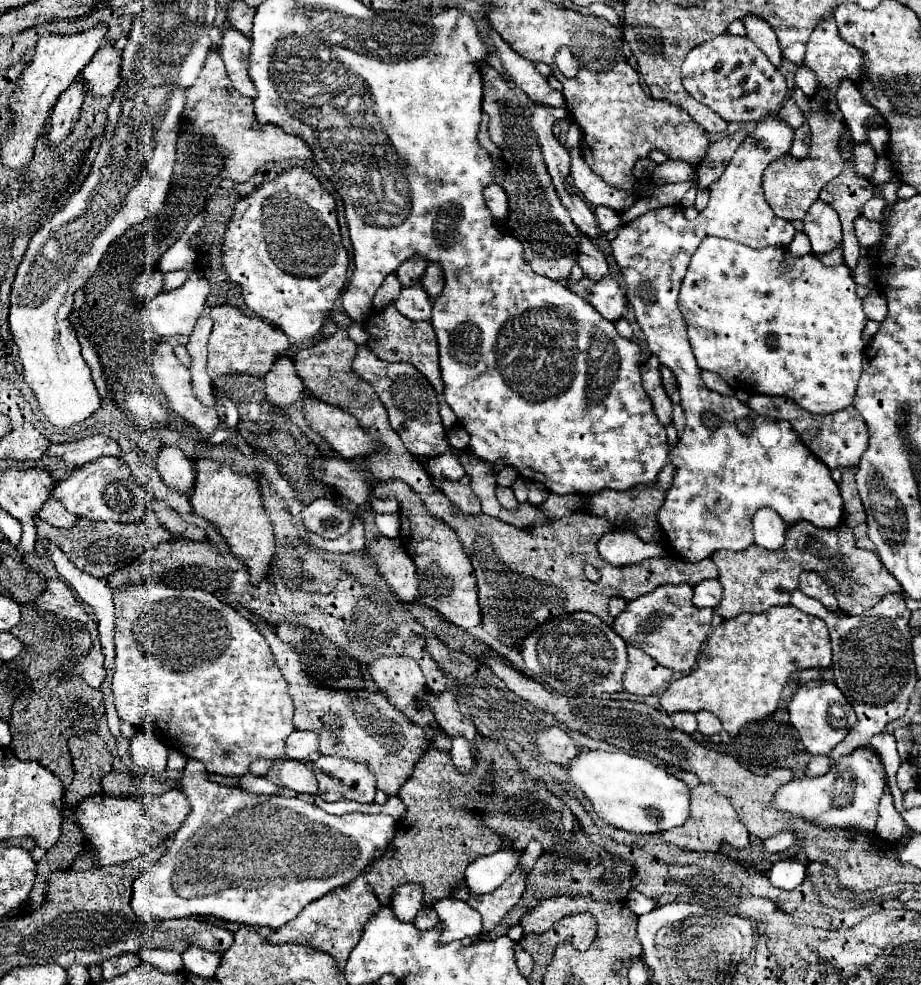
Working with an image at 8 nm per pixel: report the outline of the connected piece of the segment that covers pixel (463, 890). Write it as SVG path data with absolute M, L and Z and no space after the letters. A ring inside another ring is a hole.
M518 865L508 875L508 879L496 891L492 891L488 895L472 895L466 887L466 881L460 881L452 889L452 897L460 899L460 901L466 901L476 911L480 911L480 915L482 915L482 933L480 935L486 935L518 903L518 899L524 893L524 887L526 887L526 871Z

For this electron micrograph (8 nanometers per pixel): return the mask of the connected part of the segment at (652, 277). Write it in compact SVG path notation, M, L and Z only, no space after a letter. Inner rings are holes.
M768 115L768 119L762 119L756 129L744 139L742 147L736 151L722 177L710 185L708 205L694 221L688 221L684 217L682 205L668 205L648 211L644 217L634 219L630 225L620 225L618 237L610 241L612 255L626 281L626 299L634 309L642 333L646 335L646 343L650 351L660 359L660 363L674 373L682 395L680 405L686 413L686 427L670 451L674 477L656 519L674 553L690 563L698 563L720 549L744 551L748 545L752 545L752 515L760 507L774 509L788 525L796 521L810 521L816 527L832 529L840 523L840 491L830 475L830 469L824 467L820 459L814 459L814 455L800 443L794 429L786 421L754 415L754 411L736 397L724 397L716 391L706 389L700 379L700 369L692 355L692 347L688 343L687 325L678 309L680 283L686 275L690 257L704 237L714 235L752 249L764 249L770 245L788 247L794 239L794 225L776 217L762 195L762 173L774 159L790 153L792 135L794 129L786 121L782 121L778 115Z

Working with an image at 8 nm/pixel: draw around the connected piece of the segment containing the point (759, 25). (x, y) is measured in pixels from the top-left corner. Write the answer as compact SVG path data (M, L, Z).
M744 17L742 19L744 25L746 25L746 31L748 31L748 37L756 43L756 47L768 55L770 63L774 67L780 67L782 63L782 53L780 53L780 47L778 47L778 39L776 39L776 33L772 31L772 27L762 21L760 17Z

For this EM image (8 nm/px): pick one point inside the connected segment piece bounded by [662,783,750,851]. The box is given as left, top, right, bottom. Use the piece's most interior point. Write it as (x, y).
(712, 820)

